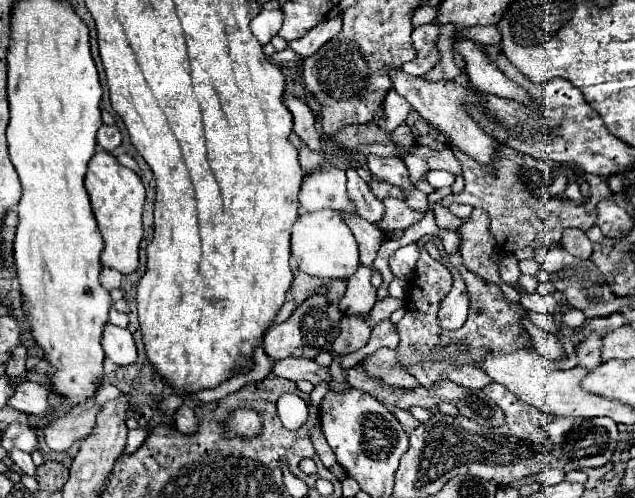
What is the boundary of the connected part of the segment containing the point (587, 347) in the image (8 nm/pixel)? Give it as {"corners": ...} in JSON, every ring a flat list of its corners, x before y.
{"corners":[[591,334,587,336,587,340,581,344,581,350,577,350,577,360,579,366,593,370,597,368,603,360,601,360,601,340,605,334]]}

